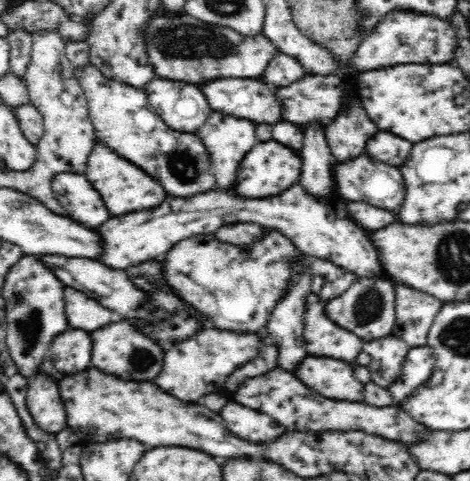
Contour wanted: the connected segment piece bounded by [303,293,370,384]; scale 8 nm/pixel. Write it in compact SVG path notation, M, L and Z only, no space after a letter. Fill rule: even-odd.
M316 294L308 296L303 335L307 354L344 360L352 364L354 376L358 380L364 380L364 384L370 382L370 371L358 372L360 366L354 362L363 351L363 340L331 322L326 316L324 306L326 303L320 301Z

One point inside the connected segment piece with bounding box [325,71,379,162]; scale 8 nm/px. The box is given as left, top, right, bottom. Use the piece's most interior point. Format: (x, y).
(347, 135)

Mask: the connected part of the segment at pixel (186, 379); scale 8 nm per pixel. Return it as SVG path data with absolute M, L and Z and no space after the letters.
M206 328L196 336L166 348L163 367L156 376L156 384L176 396L182 402L194 402L215 394L225 386L227 378L244 362L254 360L260 352L260 336L256 334L237 334L216 328Z

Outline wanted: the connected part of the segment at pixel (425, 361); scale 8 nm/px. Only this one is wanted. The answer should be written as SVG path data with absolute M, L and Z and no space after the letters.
M427 344L421 347L411 347L406 355L401 375L388 390L398 405L406 396L412 395L416 388L425 384L436 369L436 357L432 347Z

